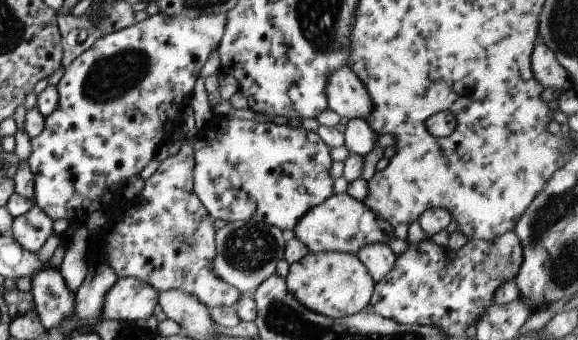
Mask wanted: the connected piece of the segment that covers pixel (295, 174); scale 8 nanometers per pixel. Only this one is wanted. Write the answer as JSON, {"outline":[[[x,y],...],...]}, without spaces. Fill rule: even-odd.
{"outline":[[[227,117],[226,127],[212,127],[198,131],[191,141],[194,147],[193,187],[198,199],[204,204],[213,220],[235,223],[264,223],[274,225],[291,235],[298,221],[309,209],[324,203],[332,196],[334,179],[330,176],[333,163],[329,147],[318,137],[316,132],[301,127],[290,127],[288,124],[276,125],[259,123],[252,119]]]}

